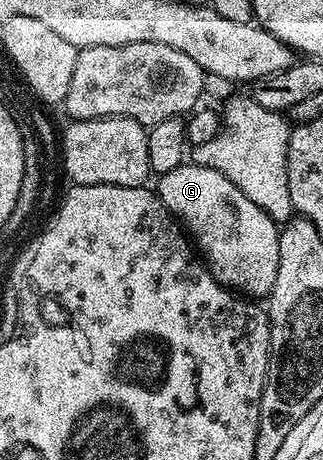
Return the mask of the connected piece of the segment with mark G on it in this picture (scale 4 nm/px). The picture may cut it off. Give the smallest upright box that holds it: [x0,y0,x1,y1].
[157,164,280,299]

